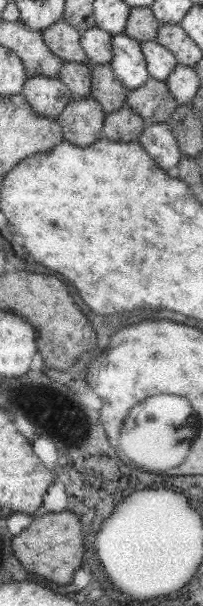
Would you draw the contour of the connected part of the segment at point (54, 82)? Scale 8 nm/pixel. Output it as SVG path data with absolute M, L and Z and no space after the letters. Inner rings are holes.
M27 77L21 94L34 113L55 119L74 98L58 77Z

